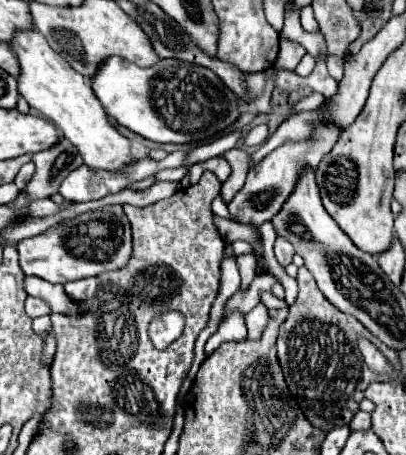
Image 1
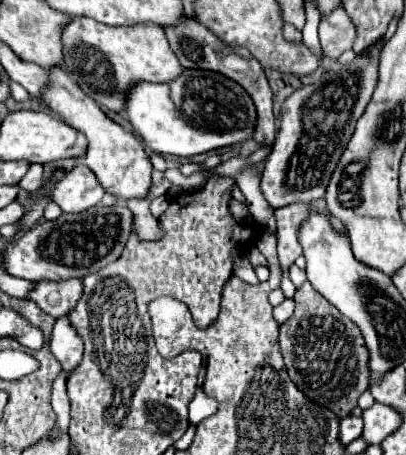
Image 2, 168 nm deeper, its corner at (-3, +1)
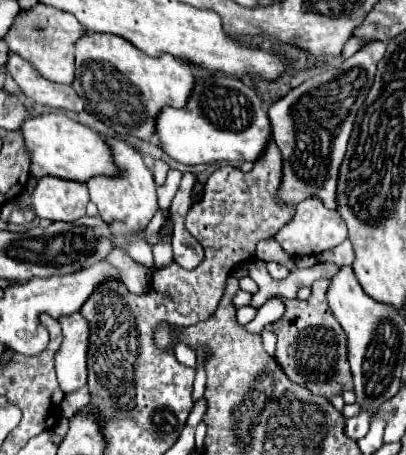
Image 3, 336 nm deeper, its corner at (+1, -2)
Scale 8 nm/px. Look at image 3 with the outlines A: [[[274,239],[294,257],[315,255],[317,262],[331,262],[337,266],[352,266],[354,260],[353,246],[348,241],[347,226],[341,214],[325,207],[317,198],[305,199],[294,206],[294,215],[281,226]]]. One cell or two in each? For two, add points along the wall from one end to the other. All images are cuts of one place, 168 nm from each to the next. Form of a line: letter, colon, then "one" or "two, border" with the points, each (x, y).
A: two, border (347, 240), (343, 240), (339, 244), (323, 250), (316, 256)

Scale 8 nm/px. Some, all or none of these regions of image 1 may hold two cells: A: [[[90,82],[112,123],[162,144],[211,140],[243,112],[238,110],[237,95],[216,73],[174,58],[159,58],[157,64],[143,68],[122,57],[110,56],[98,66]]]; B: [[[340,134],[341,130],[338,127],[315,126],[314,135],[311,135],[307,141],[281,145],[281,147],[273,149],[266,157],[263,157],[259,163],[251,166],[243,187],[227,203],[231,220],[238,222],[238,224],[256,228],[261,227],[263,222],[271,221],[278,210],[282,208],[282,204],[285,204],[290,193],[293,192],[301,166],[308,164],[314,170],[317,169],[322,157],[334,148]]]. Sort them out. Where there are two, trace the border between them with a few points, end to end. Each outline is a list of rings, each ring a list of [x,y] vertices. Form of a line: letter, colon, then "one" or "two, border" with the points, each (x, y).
A: one
B: one

